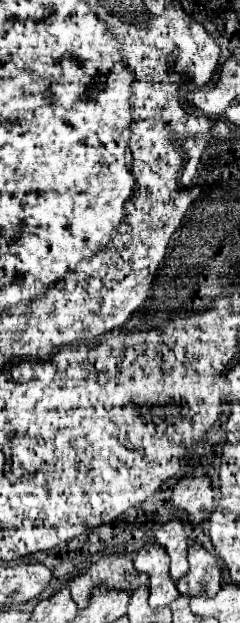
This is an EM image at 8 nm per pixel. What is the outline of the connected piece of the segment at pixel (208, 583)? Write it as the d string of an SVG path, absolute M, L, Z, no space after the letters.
M192 544L188 548L190 570L176 582L180 594L184 596L214 596L220 590L222 574L216 556L212 556L202 544Z

